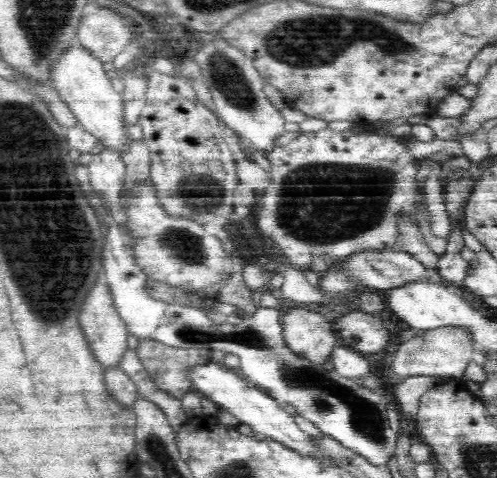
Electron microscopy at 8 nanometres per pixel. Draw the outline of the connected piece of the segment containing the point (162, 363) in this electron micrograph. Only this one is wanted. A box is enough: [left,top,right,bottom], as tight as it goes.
[135,336,212,401]

